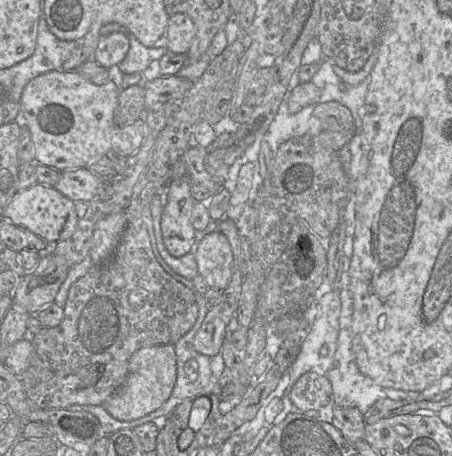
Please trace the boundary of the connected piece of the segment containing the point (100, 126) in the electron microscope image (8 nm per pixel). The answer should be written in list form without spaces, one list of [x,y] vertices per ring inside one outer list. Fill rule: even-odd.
[[[56,70],[40,74],[24,88],[18,121],[26,126],[35,148],[35,162],[60,172],[85,168],[98,161],[108,151],[132,156],[145,136],[145,121],[137,119],[119,128],[114,123],[114,111],[121,90],[113,81],[96,85],[78,71]]]

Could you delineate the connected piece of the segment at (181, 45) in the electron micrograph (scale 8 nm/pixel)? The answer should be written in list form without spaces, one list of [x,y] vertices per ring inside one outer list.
[[[183,13],[169,17],[165,37],[166,52],[186,54],[196,35],[196,27],[192,19]]]

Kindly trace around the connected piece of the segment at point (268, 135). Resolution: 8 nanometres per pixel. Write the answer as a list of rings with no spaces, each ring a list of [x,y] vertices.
[[[284,99],[267,132],[263,135],[263,140],[269,144],[274,153],[282,143],[308,132],[316,105],[311,104],[297,113],[291,114],[287,101]]]

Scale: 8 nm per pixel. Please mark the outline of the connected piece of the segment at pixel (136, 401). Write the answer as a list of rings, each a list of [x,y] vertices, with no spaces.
[[[174,344],[154,345],[139,349],[130,358],[125,382],[106,400],[103,407],[117,420],[139,419],[166,402],[175,386],[176,378],[177,363]]]

